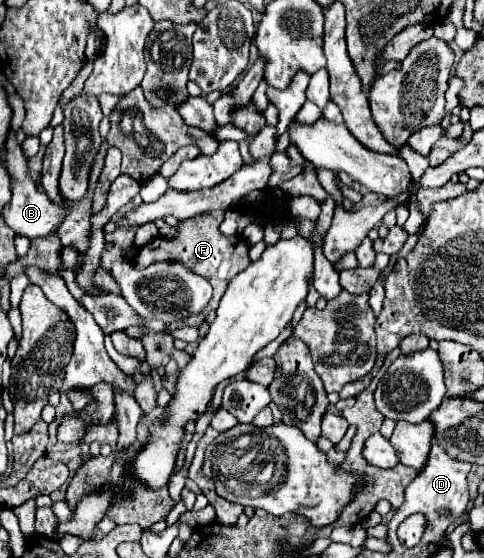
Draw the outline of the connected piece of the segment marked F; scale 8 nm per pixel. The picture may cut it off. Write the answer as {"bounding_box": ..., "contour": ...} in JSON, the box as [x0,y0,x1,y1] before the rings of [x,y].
{"bounding_box":[134,212,250,328],"contour":[[[204,212],[200,216],[194,216],[194,218],[188,218],[184,222],[180,222],[178,226],[178,236],[174,240],[166,240],[166,238],[156,238],[152,240],[150,244],[146,244],[144,248],[138,250],[138,254],[134,256],[134,262],[136,262],[136,268],[146,268],[154,262],[164,262],[164,260],[178,260],[180,264],[184,264],[188,270],[204,276],[206,280],[210,280],[212,288],[214,288],[214,296],[210,300],[210,304],[204,308],[204,312],[196,314],[196,316],[188,316],[184,320],[186,326],[194,326],[198,328],[206,314],[210,310],[216,310],[218,308],[218,302],[220,298],[224,296],[226,292],[226,286],[228,282],[238,274],[242,272],[248,264],[250,264],[250,258],[248,258],[248,244],[242,236],[224,236],[220,232],[220,224],[224,220],[224,212]]]}

